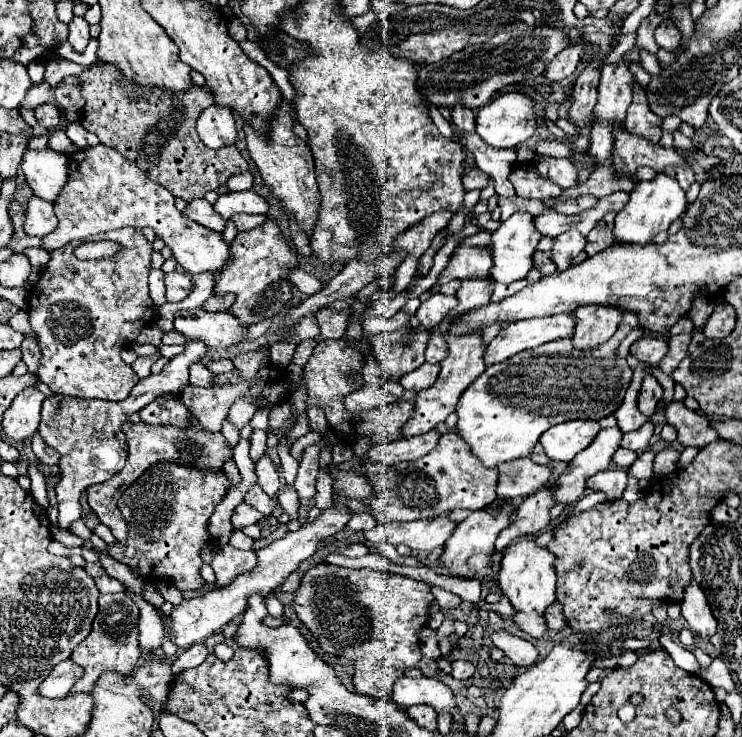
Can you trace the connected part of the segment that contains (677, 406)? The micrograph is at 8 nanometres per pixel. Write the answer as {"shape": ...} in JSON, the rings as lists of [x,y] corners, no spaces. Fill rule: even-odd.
{"shape":[[[670,401],[666,405],[666,423],[678,429],[678,441],[684,447],[706,447],[708,443],[718,439],[716,429],[706,421],[706,417],[690,411],[682,401]]]}

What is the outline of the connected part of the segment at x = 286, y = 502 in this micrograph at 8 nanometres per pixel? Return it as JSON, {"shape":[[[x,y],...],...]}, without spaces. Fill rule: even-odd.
{"shape":[[[286,487],[286,489],[278,495],[278,503],[282,505],[282,509],[284,509],[286,513],[292,515],[292,521],[290,521],[292,525],[288,525],[288,529],[290,529],[290,531],[296,531],[296,529],[300,527],[300,523],[298,523],[298,503],[300,503],[300,499],[298,499],[296,491],[290,489],[290,487]]]}

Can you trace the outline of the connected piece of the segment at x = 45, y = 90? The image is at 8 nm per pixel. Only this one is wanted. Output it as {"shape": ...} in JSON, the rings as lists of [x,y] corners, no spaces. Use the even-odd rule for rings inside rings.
{"shape":[[[42,79],[38,85],[32,85],[32,89],[28,91],[28,95],[24,97],[24,101],[20,103],[18,109],[30,109],[30,111],[34,111],[36,107],[48,103],[50,95],[52,95],[52,87],[48,85],[46,79]]]}

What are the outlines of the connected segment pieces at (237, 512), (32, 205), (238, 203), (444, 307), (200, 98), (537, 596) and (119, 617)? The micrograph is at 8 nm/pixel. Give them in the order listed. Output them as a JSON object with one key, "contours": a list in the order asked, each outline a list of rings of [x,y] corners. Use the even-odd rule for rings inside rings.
{"contours":[[[[240,503],[234,509],[234,515],[232,515],[232,527],[234,529],[244,529],[246,525],[254,525],[260,517],[262,517],[262,513],[258,513],[256,509],[248,507],[246,503]]],[[[32,197],[28,201],[26,207],[26,221],[24,221],[24,231],[28,235],[36,235],[36,237],[44,237],[48,233],[52,233],[58,225],[58,219],[54,215],[52,203],[50,201],[42,201],[40,197]]],[[[242,191],[242,193],[220,195],[214,209],[224,219],[230,219],[236,213],[262,213],[262,215],[266,215],[270,209],[270,203],[254,191]]],[[[434,293],[428,301],[420,303],[416,311],[416,319],[424,329],[434,329],[448,313],[458,305],[458,299],[454,295],[442,295]]],[[[102,61],[92,63],[92,67],[80,75],[80,81],[82,81],[82,85],[80,85],[82,97],[86,99],[82,127],[86,131],[98,135],[102,145],[116,149],[118,153],[128,157],[128,161],[136,163],[150,181],[164,185],[174,197],[180,197],[184,201],[202,199],[208,191],[216,191],[220,185],[226,185],[232,175],[248,173],[248,163],[244,161],[244,157],[240,155],[240,151],[236,147],[226,147],[224,153],[218,153],[214,149],[208,149],[196,133],[196,121],[198,121],[200,113],[208,105],[214,103],[210,91],[206,91],[198,85],[190,87],[184,93],[166,93],[164,89],[156,89],[156,87],[134,89],[132,83],[126,81],[120,73],[116,73],[116,69],[112,65],[102,63]],[[132,91],[140,93],[140,97],[132,97]]],[[[518,539],[510,545],[500,563],[500,589],[514,607],[512,621],[532,639],[542,639],[548,631],[544,611],[556,601],[556,573],[554,555],[546,547],[538,547],[534,539]]],[[[114,593],[114,595],[100,595],[98,605],[100,605],[98,615],[92,623],[90,635],[74,649],[74,653],[70,657],[74,663],[84,667],[84,675],[72,687],[70,695],[72,693],[92,693],[92,687],[94,687],[96,679],[108,669],[114,669],[122,675],[130,675],[142,659],[140,643],[138,643],[140,611],[138,611],[136,603],[126,593]]]]}

